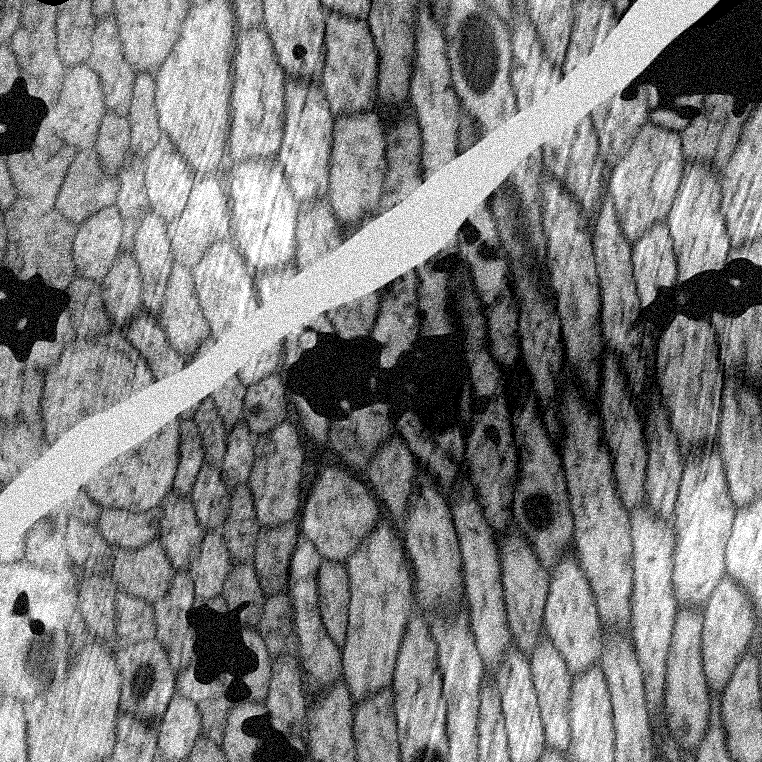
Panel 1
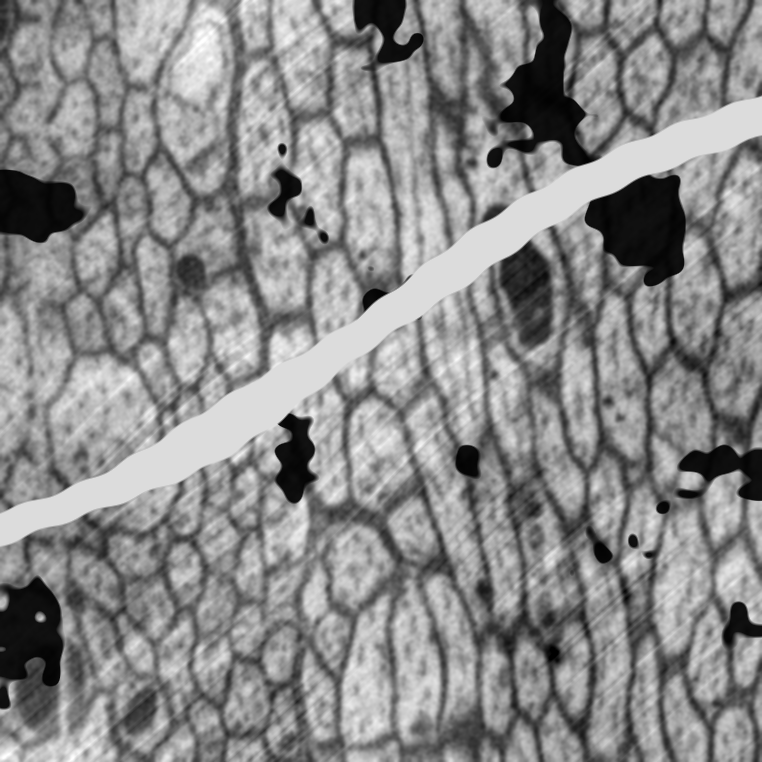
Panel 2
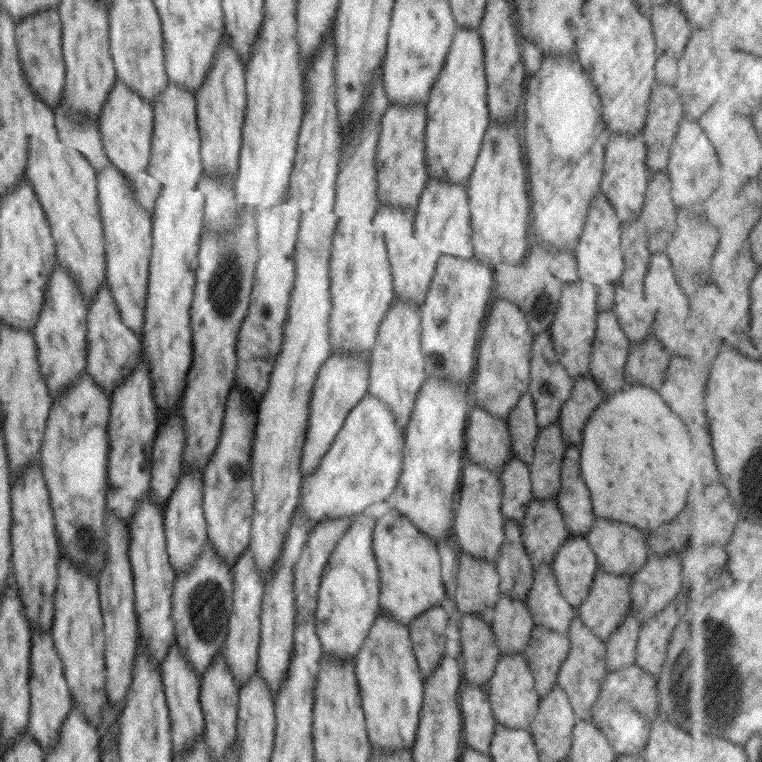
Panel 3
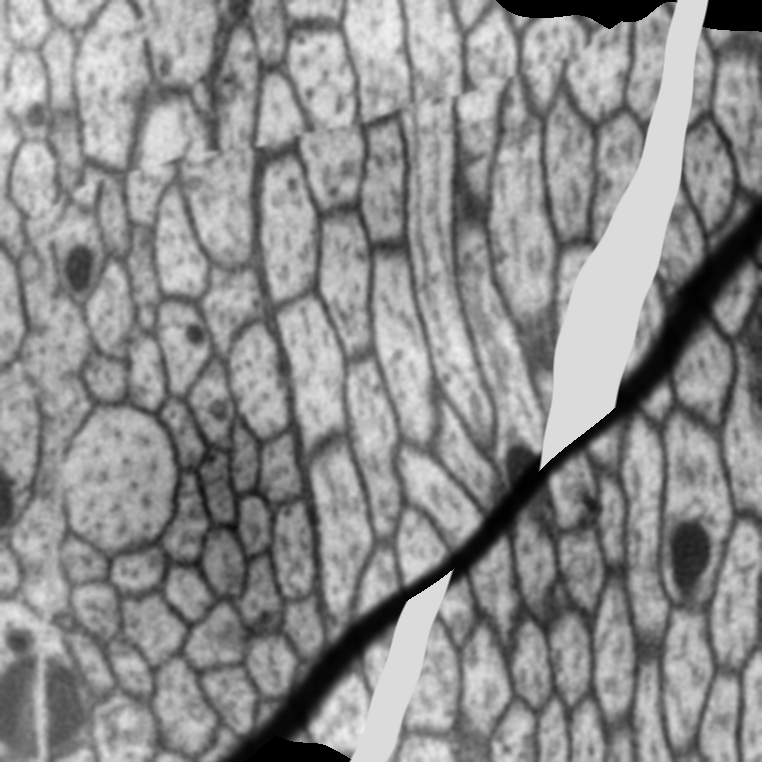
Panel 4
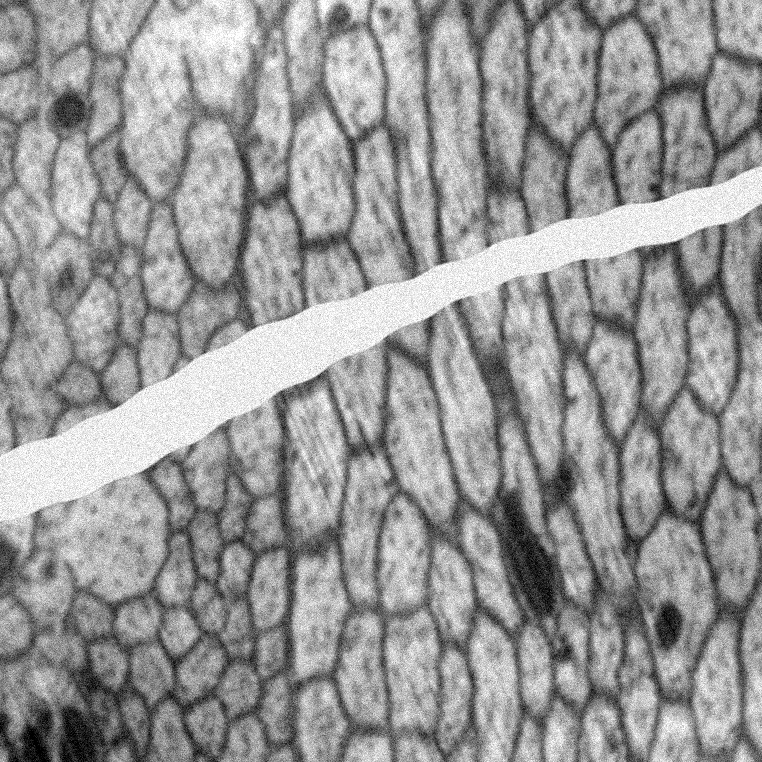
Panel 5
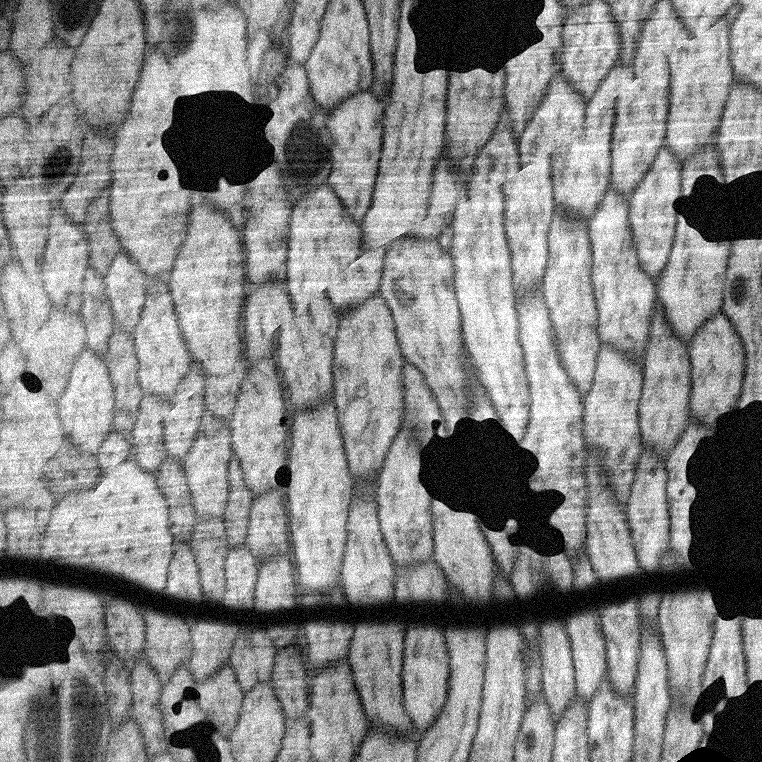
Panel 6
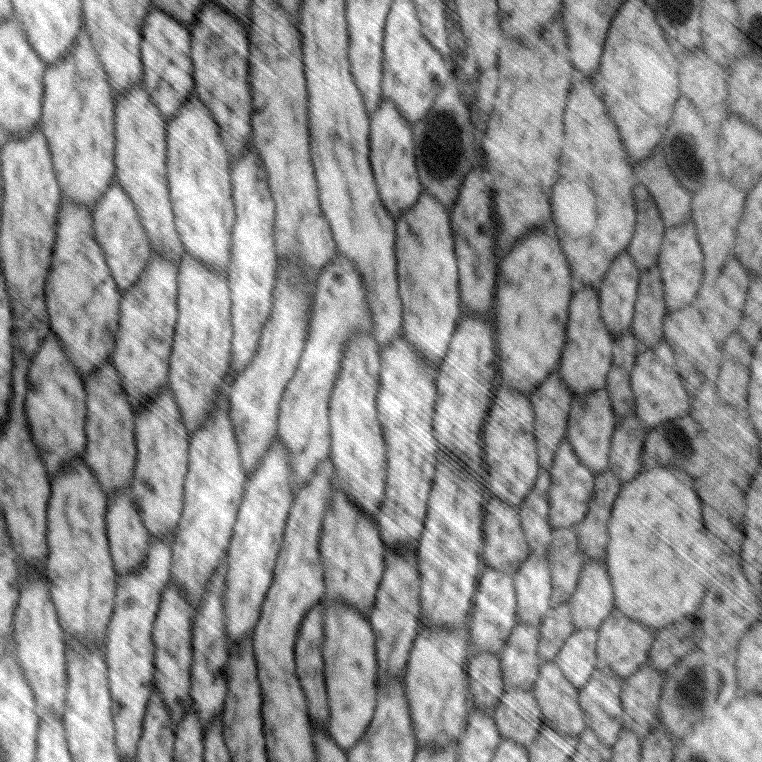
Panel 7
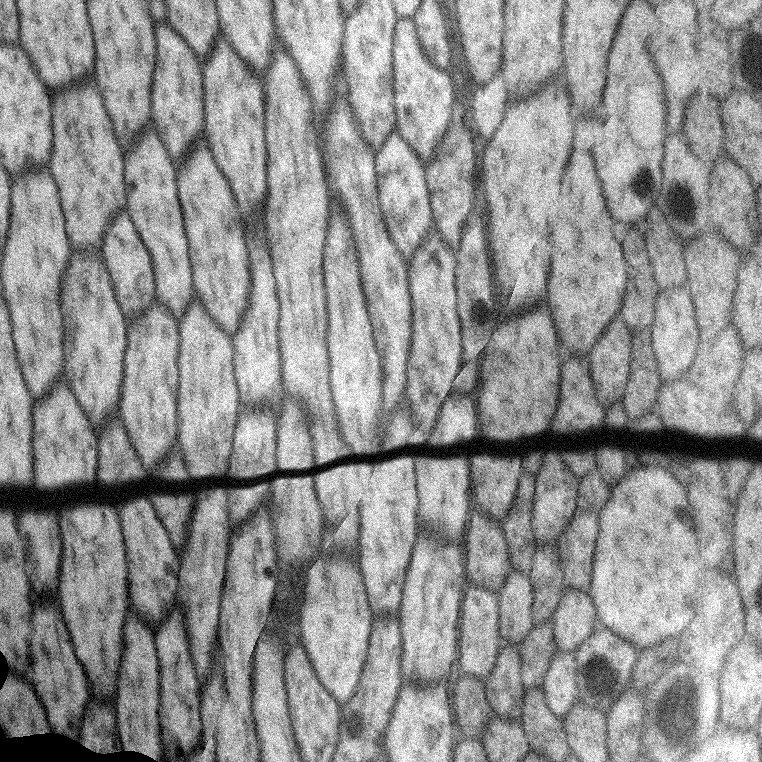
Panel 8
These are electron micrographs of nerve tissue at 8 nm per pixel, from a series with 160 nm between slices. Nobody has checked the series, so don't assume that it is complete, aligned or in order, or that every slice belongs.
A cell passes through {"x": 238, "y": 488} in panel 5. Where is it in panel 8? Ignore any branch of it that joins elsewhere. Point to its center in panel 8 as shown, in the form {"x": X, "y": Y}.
{"x": 514, "y": 526}

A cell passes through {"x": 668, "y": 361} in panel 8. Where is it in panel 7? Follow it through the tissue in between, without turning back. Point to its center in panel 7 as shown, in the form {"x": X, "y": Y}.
{"x": 680, "y": 261}

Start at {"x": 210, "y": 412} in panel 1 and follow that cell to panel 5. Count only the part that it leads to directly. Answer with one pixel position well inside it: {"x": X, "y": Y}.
{"x": 209, "y": 543}

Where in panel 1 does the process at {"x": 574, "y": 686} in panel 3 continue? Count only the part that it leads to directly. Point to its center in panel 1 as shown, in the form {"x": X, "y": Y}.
{"x": 175, "y": 616}

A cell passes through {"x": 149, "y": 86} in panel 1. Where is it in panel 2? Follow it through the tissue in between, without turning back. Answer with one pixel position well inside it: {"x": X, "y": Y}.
{"x": 143, "y": 138}

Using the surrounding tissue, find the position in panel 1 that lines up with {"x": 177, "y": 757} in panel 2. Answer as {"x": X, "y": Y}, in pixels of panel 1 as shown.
{"x": 176, "y": 748}

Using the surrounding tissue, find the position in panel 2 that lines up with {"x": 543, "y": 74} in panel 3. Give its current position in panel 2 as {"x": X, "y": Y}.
{"x": 220, "y": 46}

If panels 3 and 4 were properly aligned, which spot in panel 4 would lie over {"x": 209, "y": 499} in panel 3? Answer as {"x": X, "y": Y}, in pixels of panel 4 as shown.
{"x": 555, "y": 481}

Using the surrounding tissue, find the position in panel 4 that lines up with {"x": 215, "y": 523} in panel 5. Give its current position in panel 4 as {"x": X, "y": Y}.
{"x": 225, "y": 491}

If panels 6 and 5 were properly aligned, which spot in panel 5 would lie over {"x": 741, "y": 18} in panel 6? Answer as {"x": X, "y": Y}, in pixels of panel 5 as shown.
{"x": 724, "y": 19}

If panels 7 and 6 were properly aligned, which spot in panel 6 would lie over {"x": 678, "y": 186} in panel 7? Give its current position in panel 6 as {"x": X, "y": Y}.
{"x": 68, "y": 207}

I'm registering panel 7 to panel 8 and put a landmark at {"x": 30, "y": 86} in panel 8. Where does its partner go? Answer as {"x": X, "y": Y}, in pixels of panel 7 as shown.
{"x": 22, "y": 94}

